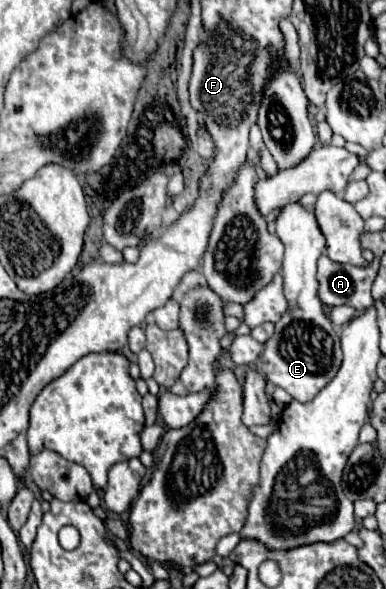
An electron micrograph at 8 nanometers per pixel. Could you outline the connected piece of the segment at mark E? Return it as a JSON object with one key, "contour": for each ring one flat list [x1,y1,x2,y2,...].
{"contour":[[298,200,282,206,282,212,276,218,276,234,286,248,282,276,284,276,284,294,290,302,290,308,276,322,272,338,264,344,264,354,260,356,262,372,272,384,284,388,294,400,308,402,336,376,342,364,340,338,334,332,332,322,324,316,322,302,316,296,318,290,316,262,322,250,326,248,326,238,316,222,314,210,302,206]]}

